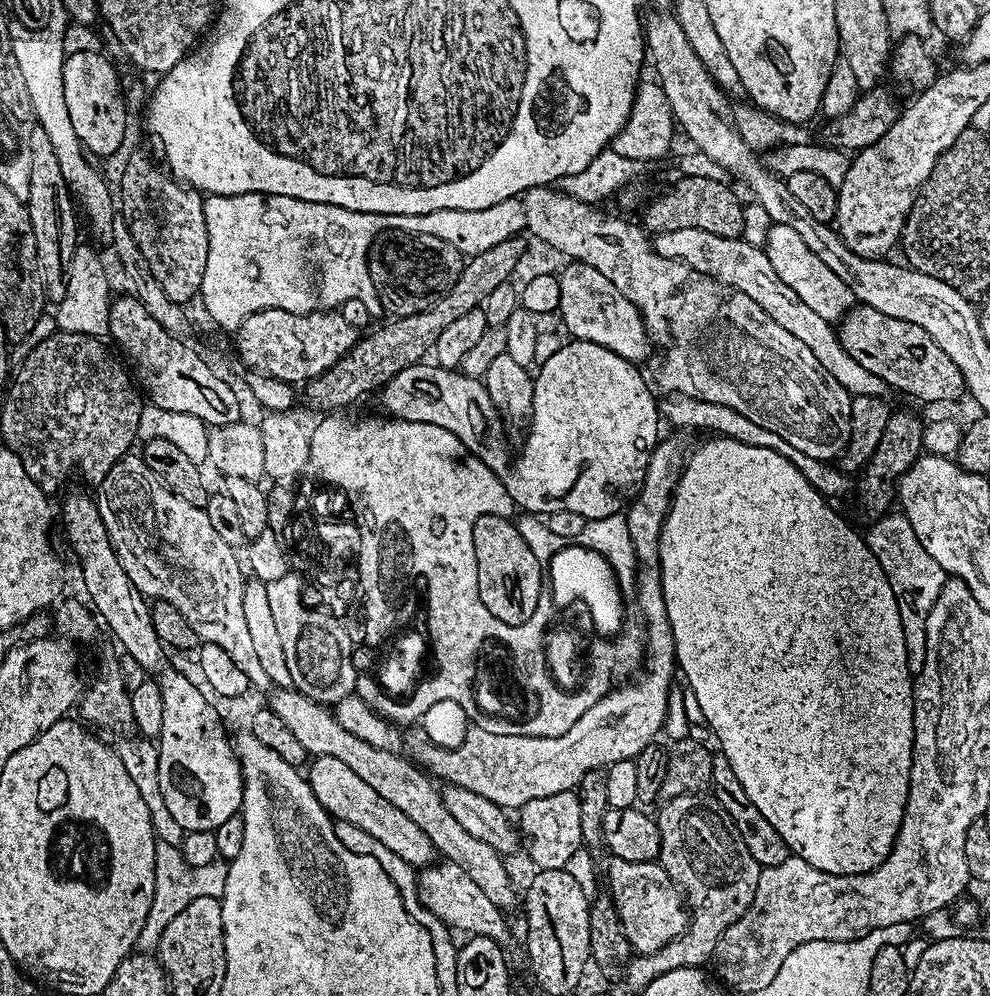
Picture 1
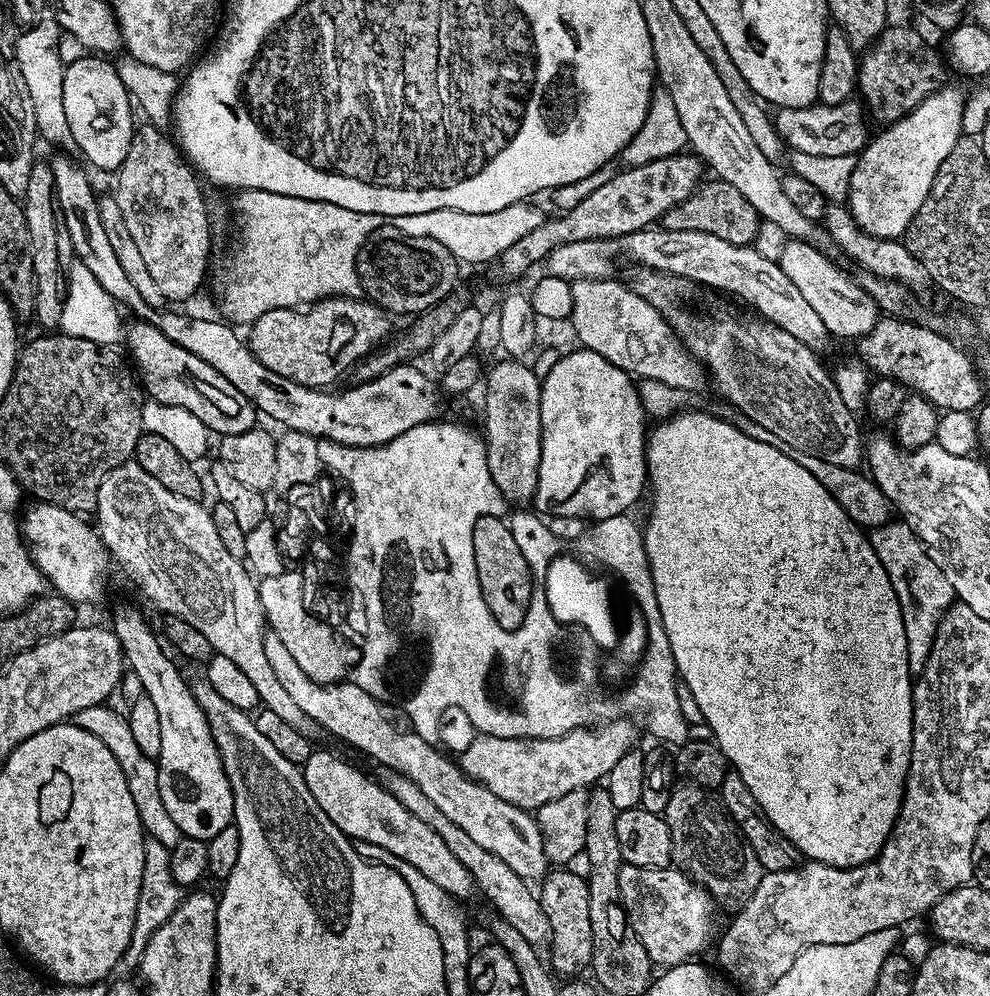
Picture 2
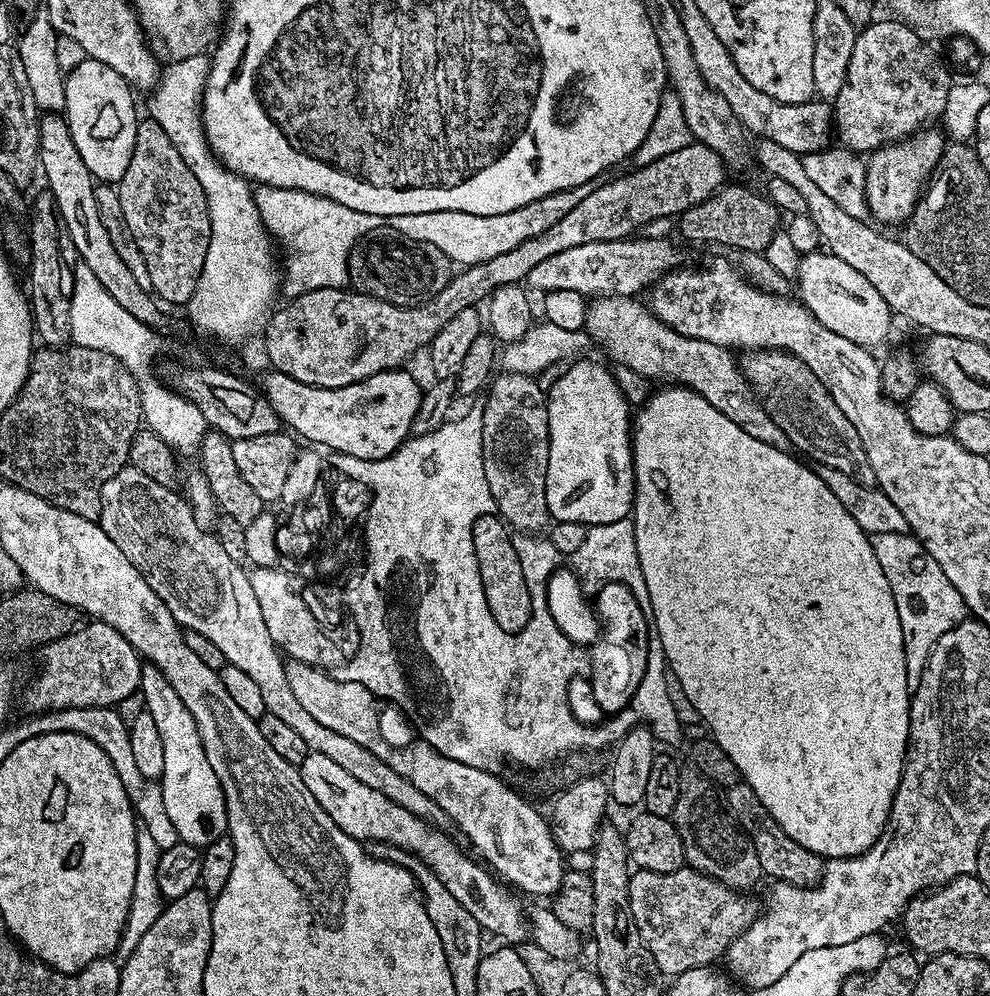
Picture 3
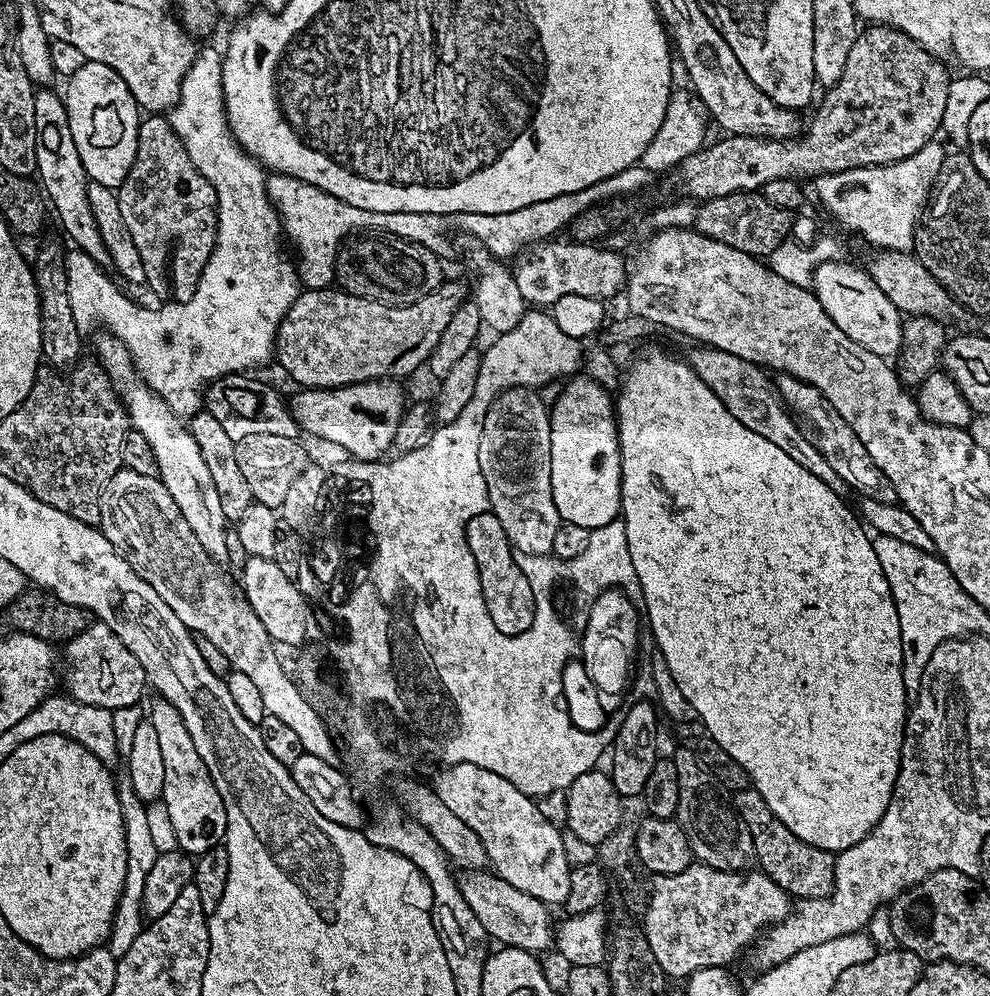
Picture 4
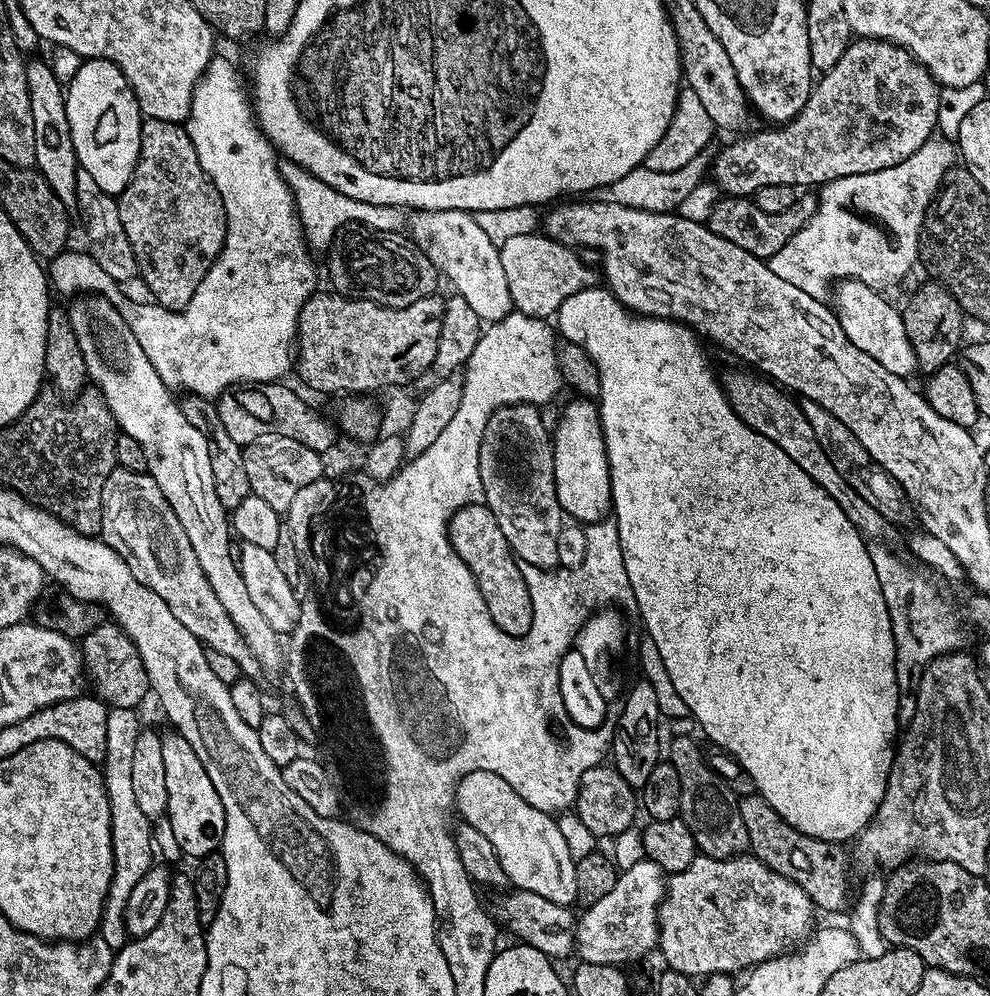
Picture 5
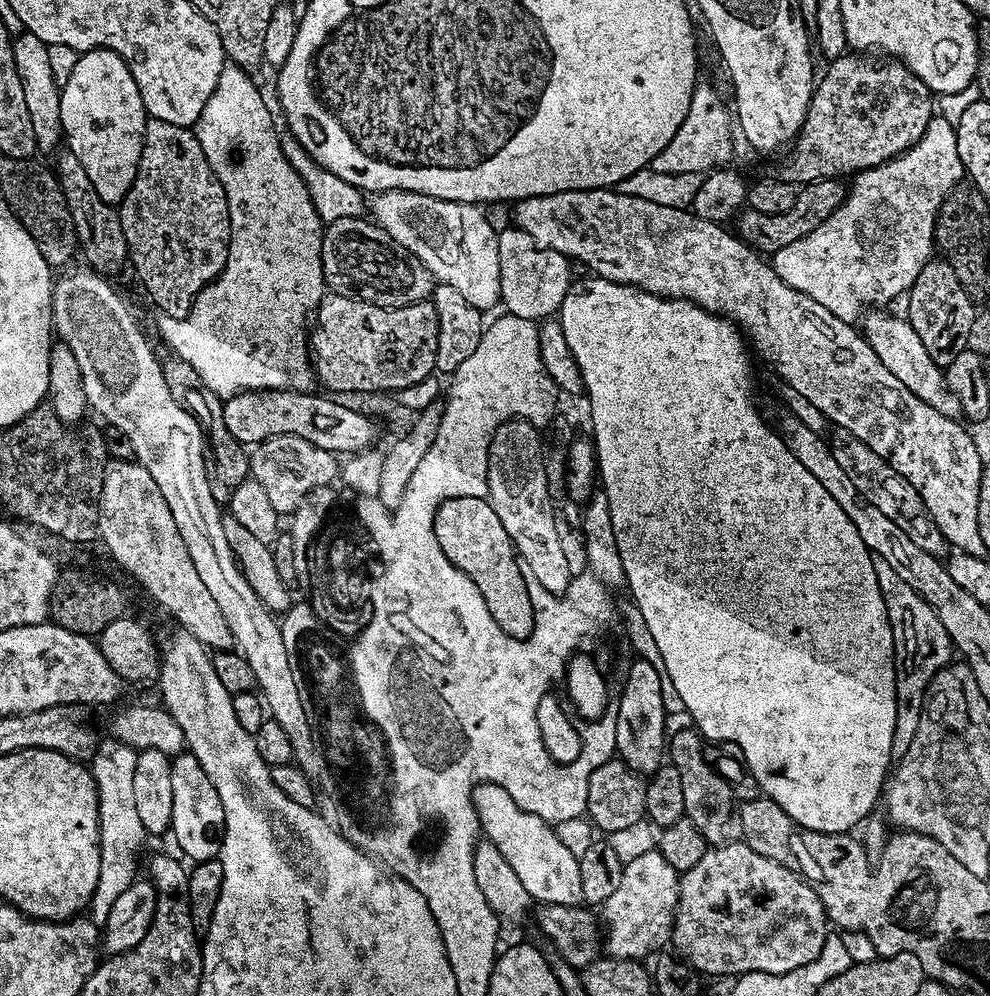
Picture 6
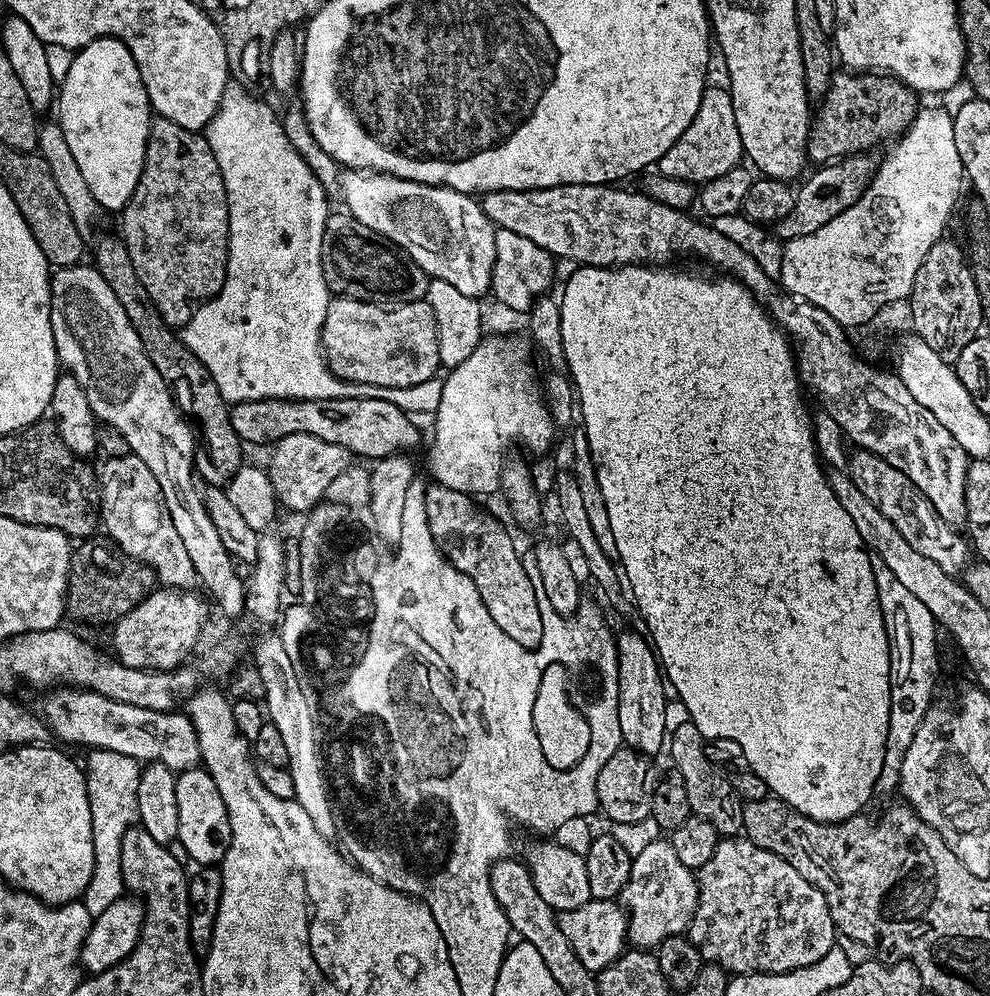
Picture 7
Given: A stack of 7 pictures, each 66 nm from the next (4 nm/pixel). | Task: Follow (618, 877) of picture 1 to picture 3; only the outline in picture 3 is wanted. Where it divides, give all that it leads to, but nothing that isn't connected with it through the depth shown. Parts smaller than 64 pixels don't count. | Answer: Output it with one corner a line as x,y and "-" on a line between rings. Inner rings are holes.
687,866
670,874
636,870
628,878
628,905
632,911
632,920
642,942
646,942
661,976
665,978
678,977
691,968
715,965
715,960
719,961
723,957
734,938
745,932
754,919
752,904
744,896
747,895

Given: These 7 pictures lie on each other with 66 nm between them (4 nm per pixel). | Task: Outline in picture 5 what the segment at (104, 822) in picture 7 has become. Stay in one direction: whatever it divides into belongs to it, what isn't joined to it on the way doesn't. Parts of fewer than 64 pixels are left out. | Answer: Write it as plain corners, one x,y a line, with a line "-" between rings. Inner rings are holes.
112,708
106,718
106,758
102,765
106,798
110,802
110,834
114,850
114,874
110,878
108,900
104,904
104,914
100,917
98,935
114,950
119,950
126,943
124,931
124,915
130,900
130,893
142,874
150,870
154,863
154,824
138,806
132,784
132,766
134,745
138,742
138,734
142,724
136,717
136,708

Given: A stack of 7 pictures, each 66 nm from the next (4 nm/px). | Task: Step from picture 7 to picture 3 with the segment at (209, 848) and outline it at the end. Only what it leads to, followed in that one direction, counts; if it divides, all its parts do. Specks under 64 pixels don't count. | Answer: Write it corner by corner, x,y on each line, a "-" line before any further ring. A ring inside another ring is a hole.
151,666
141,667
140,686
138,689
144,696
144,707
154,718
158,726
158,735
162,738
162,751
166,757
164,773
160,775
159,785
162,790
162,798
166,802
166,810
174,822
174,830
178,830
181,841
185,844
193,844
195,848
205,849
209,844
213,844
218,837
225,835
228,830
228,811
226,810
226,798
220,785
218,774
214,774
214,766
206,758
206,750
202,750
202,738
198,734
198,726
186,710
182,698
174,692
174,686
166,682
166,678
156,668

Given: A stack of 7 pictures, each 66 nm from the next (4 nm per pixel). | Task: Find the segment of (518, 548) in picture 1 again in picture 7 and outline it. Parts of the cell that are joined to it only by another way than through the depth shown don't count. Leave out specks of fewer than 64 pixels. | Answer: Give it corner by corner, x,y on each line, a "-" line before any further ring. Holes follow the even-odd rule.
435,482
425,487
426,522
432,541
459,572
474,582
474,590
478,590
486,610
490,610
490,618
498,622
498,630
502,630
502,634
510,634
510,638
523,648
531,648
540,641
545,617
545,613
540,612
542,600
537,585
530,575
529,565
527,568
520,561
520,552
511,534
472,500
475,499
469,493

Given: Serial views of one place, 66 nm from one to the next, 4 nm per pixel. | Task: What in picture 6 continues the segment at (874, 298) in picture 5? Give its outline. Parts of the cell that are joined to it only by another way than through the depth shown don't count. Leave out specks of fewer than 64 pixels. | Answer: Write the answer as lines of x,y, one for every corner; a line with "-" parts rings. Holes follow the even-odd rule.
888,310
869,312
872,313
869,316
867,313
862,320
862,335
874,350
874,354
878,354
882,366
886,366
886,370
890,370
890,374
894,374
894,378
898,378
898,382
902,382
902,386
910,390
910,394
926,402
926,406
934,406
934,410
944,416
959,417
961,410
958,398
950,394
942,369
936,365
934,358
930,358
930,354
926,354
926,346
922,346
922,338
914,334
914,326
910,326
910,322
903,315
891,316

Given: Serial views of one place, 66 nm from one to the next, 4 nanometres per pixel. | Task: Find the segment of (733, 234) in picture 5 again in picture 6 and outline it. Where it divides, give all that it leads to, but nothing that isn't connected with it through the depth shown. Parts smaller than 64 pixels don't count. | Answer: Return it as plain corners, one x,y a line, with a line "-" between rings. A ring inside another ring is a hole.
833,178
815,180
812,184
803,185
797,191
794,206
790,206
786,214
762,214
758,210
745,207
735,221
735,224
737,223
734,225
735,231
741,240
746,241
750,247
761,254
771,254
782,250
782,246
790,246
790,242
798,242
798,238
806,238
806,234
818,230
818,226
826,222
826,218
830,218
830,214
844,201
846,195
846,188
840,184
843,183

